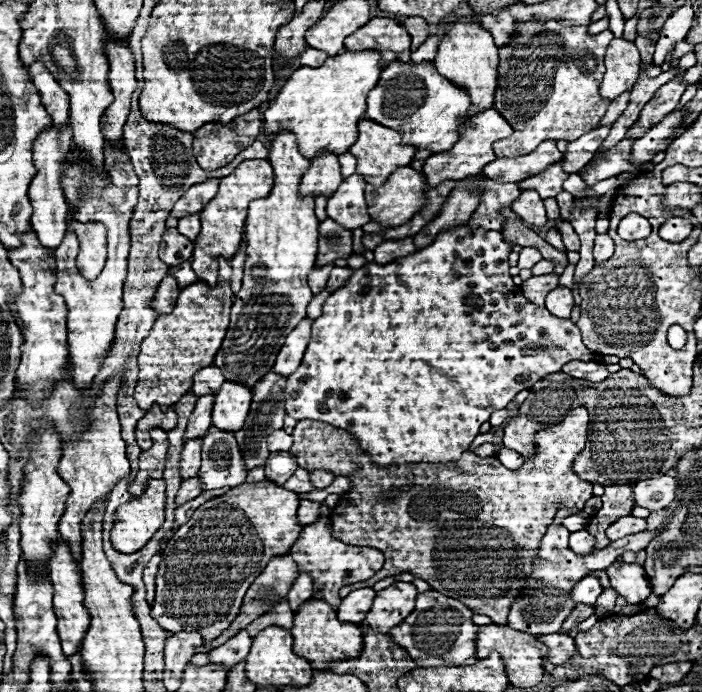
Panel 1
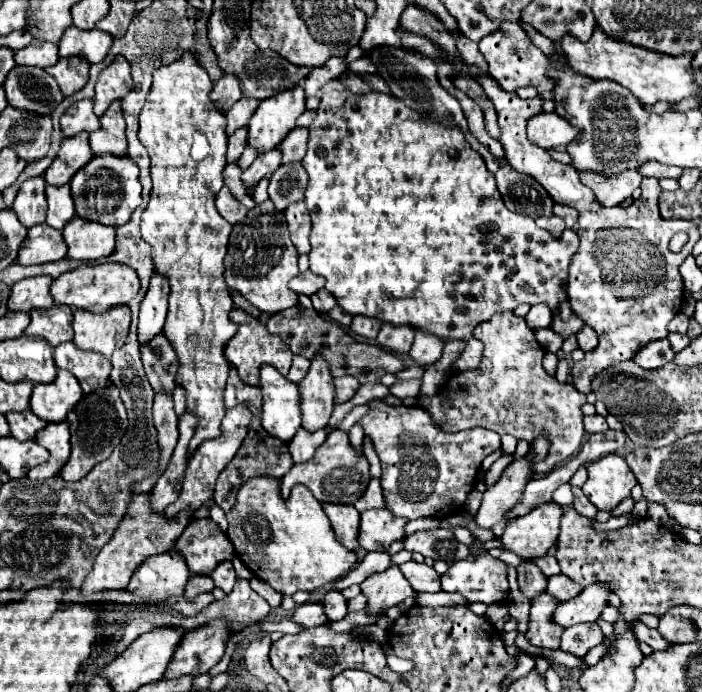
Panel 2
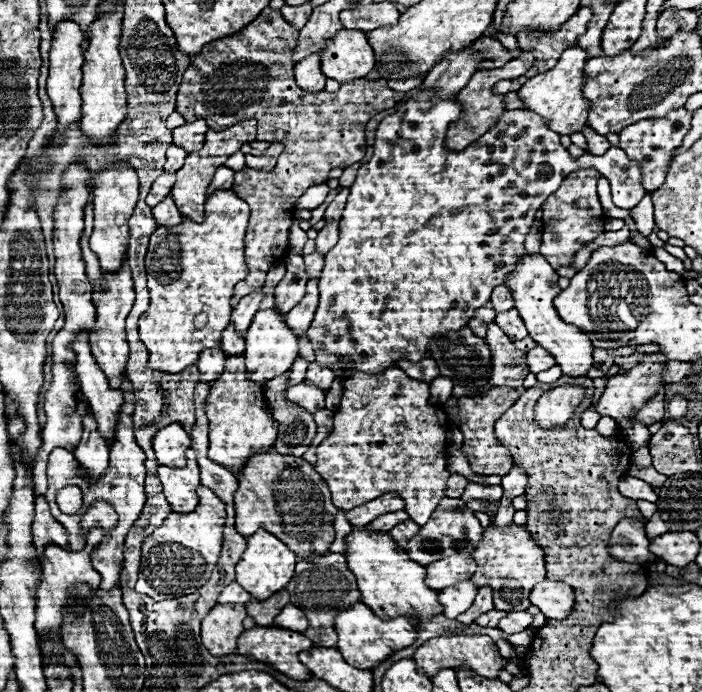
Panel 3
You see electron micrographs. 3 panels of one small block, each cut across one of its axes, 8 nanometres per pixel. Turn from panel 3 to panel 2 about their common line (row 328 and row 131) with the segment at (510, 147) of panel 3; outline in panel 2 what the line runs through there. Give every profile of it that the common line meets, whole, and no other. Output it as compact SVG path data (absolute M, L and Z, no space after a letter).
M350 90L346 92L328 92L320 100L318 114L314 118L314 124L310 126L308 136L308 152L302 158L304 170L308 172L308 188L306 188L306 206L312 218L312 230L310 230L310 270L314 274L322 274L326 278L326 290L336 296L338 306L344 314L350 316L368 316L378 318L382 322L390 322L394 326L412 326L414 330L422 330L428 334L438 336L442 342L452 340L466 340L472 336L472 330L476 324L492 318L496 312L514 310L520 304L548 304L552 312L552 324L550 328L560 334L564 340L568 336L578 334L586 324L578 314L572 314L568 320L562 320L558 314L558 306L568 300L568 266L572 256L578 250L578 236L572 228L566 228L562 236L552 236L550 232L538 228L535 220L527 216L510 212L504 206L504 200L496 188L494 176L488 172L482 156L472 150L472 146L464 140L464 134L458 128L444 128L436 122L424 122L422 118L414 116L414 112L402 104L402 100L394 96L386 96L380 92L368 92L364 96L356 96Z

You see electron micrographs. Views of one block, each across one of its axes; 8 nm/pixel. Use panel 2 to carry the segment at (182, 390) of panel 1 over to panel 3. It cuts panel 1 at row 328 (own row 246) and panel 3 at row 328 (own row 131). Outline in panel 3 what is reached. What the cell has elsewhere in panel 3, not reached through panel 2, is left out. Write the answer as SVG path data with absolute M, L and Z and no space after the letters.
M216 190L206 198L202 224L184 218L178 226L172 228L158 226L150 234L150 244L146 254L150 306L140 318L140 338L150 352L148 366L152 370L176 374L196 364L204 348L220 346L220 334L228 326L232 314L232 306L230 306L232 286L240 278L244 278L248 270L244 262L244 232L248 226L248 216L250 216L248 204L242 198L238 198L234 190Z

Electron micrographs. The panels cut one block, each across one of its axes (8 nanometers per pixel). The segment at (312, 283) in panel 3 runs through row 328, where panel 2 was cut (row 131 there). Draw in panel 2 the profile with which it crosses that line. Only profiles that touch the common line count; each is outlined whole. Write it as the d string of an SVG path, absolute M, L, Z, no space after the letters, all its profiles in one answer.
M294 128L280 144L282 164L300 162L306 154L306 142L308 142L308 130L306 128Z

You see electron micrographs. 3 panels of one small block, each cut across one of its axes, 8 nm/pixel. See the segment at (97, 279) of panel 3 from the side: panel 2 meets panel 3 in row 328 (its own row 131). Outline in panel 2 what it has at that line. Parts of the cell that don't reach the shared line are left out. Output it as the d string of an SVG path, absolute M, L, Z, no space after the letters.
M112 102L104 116L100 116L100 128L90 134L90 148L94 154L110 152L114 156L126 154L126 134L124 134L124 116L120 102Z

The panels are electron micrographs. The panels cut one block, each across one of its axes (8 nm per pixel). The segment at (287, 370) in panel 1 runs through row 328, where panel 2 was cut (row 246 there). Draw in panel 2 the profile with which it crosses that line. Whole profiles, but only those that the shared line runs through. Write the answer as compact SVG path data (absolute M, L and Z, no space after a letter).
M304 202L298 204L290 204L286 208L286 224L290 230L290 240L294 244L294 248L298 250L298 254L308 254L310 252L310 242L308 242L308 234L310 234L310 216L306 210Z

